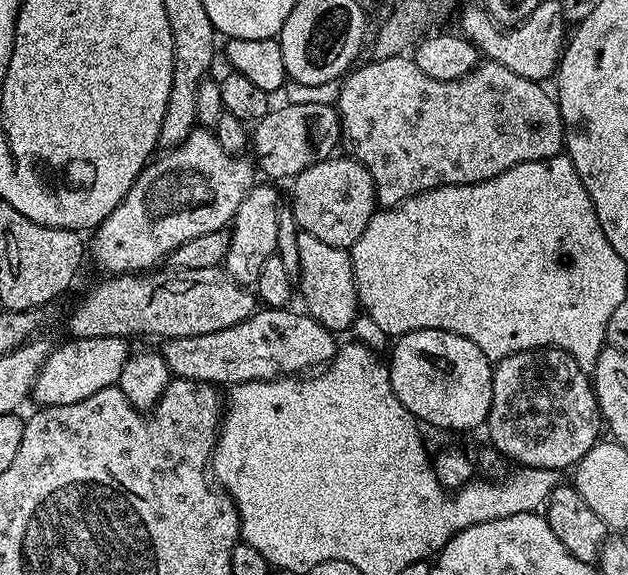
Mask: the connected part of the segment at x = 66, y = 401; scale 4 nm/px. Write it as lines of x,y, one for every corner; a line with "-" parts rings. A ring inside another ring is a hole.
121,335
113,337
93,337
92,339
68,338
68,343
63,343
52,350
51,356
45,361
45,365
39,370
39,376
35,382
33,399
39,407
56,407
57,405
73,405
77,401
85,401
85,397
93,397
106,387
114,387
121,377
121,369
125,369
125,363
129,356
127,349
128,340

